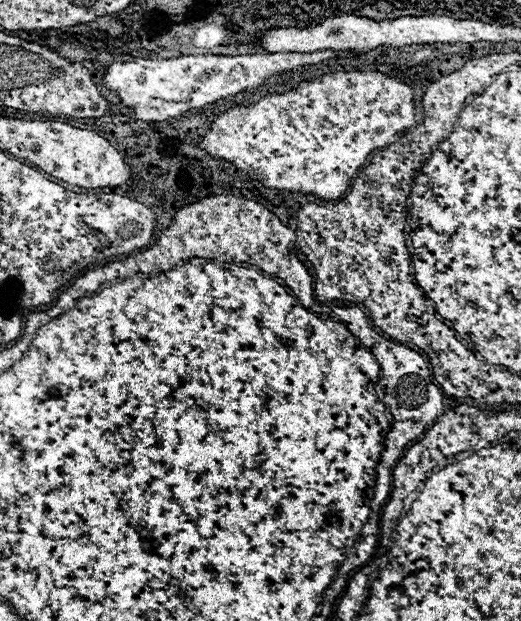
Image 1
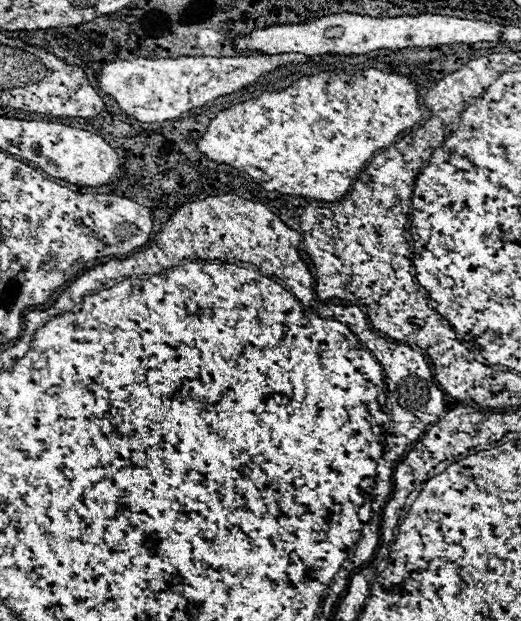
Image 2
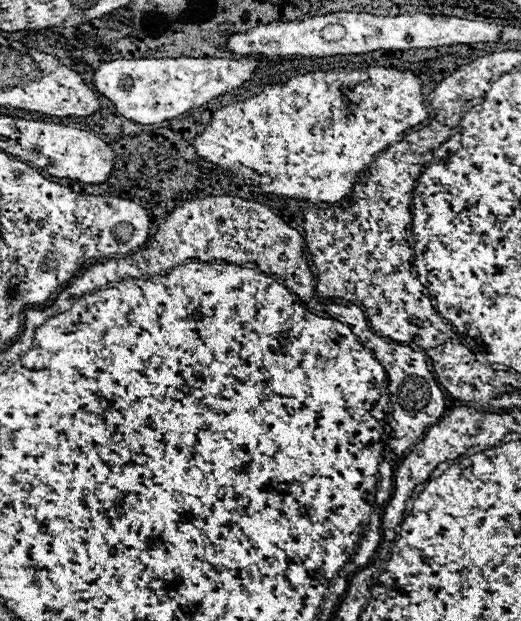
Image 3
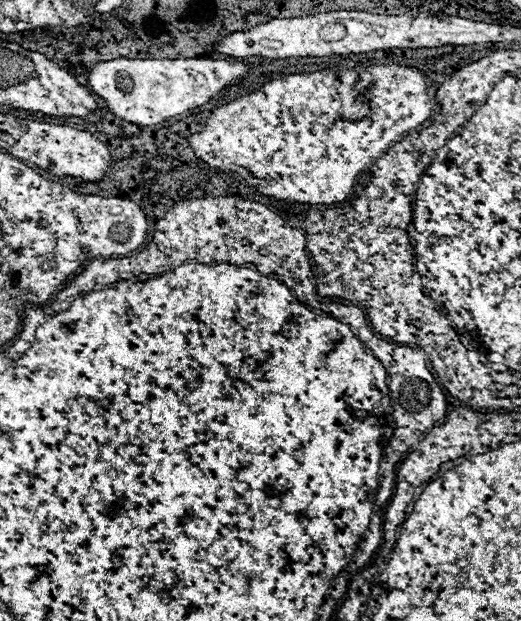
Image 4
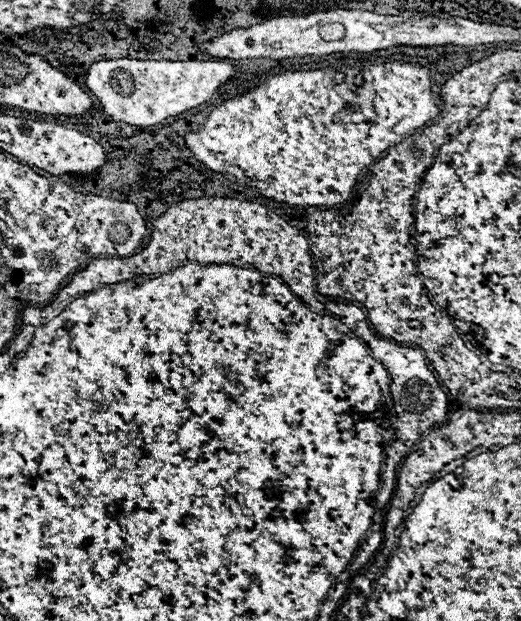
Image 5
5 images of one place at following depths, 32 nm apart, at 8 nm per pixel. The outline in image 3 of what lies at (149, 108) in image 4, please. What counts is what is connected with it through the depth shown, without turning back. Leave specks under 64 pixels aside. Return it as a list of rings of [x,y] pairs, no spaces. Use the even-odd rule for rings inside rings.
[[[136,58],[102,62],[92,76],[92,86],[98,94],[108,98],[116,112],[126,120],[138,124],[160,124],[162,120],[176,118],[190,108],[198,108],[208,100],[230,92],[252,78],[256,68],[270,66],[280,58],[266,62],[248,58]]]

